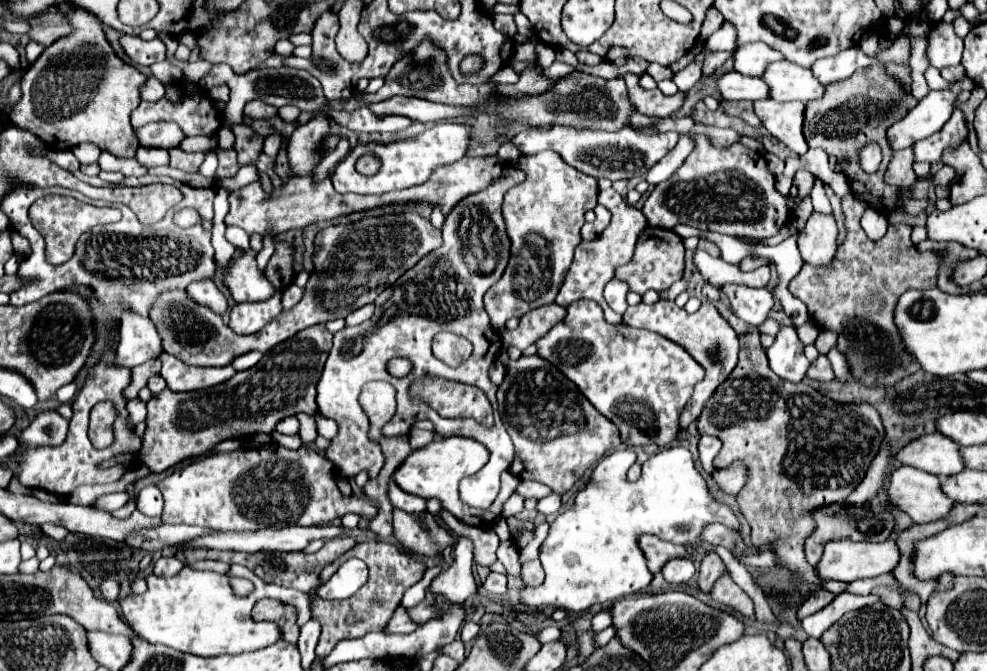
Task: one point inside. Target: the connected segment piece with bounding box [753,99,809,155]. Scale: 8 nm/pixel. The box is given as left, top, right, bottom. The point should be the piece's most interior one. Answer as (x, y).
(783, 120)

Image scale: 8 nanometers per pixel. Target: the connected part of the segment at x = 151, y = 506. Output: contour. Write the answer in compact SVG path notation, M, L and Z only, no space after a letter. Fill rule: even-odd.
M147 485L139 491L135 505L137 505L137 511L141 511L143 515L161 517L161 513L163 513L163 495L157 487Z

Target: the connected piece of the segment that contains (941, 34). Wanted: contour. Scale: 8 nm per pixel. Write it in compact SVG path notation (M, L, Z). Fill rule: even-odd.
M939 21L929 31L929 59L937 69L959 65L963 53L963 39L953 31L953 25Z

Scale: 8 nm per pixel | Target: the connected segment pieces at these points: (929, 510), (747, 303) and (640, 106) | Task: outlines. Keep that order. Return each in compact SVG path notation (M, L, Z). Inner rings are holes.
M907 465L893 471L887 487L887 499L915 523L937 521L953 507L953 501L939 491L939 479L935 475Z
M725 283L719 289L727 295L731 311L753 327L763 323L767 319L769 309L773 307L773 297L767 289L751 289L747 285L733 285L733 283Z
M626 74L624 77L627 86L627 97L629 103L643 115L655 115L655 117L669 117L673 115L681 103L683 103L683 93L677 93L673 97L665 97L659 89L645 91L639 85L639 76Z

